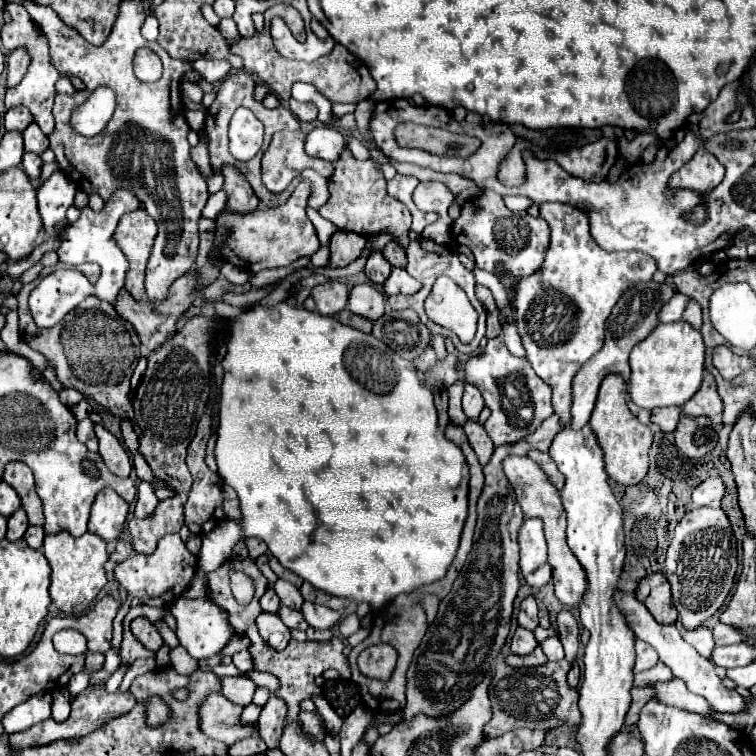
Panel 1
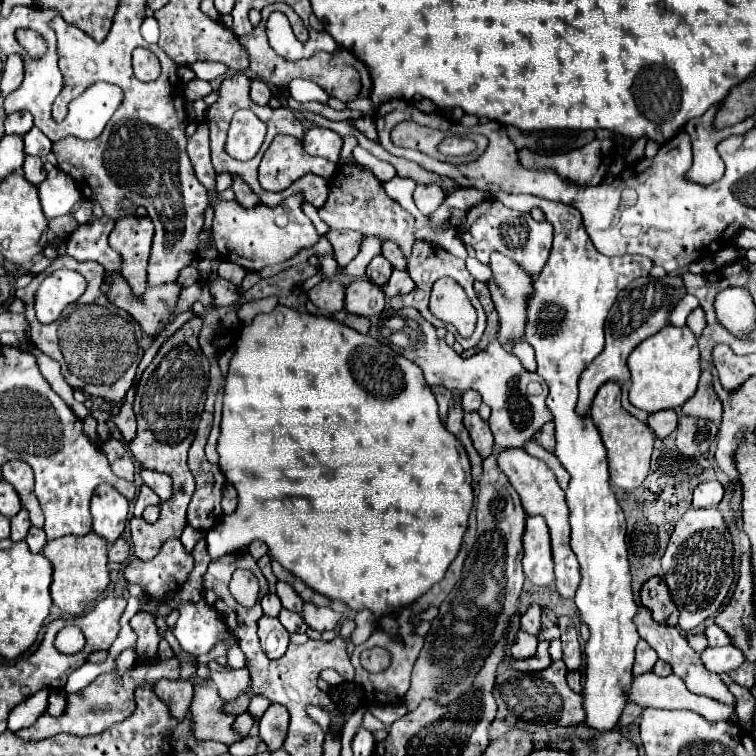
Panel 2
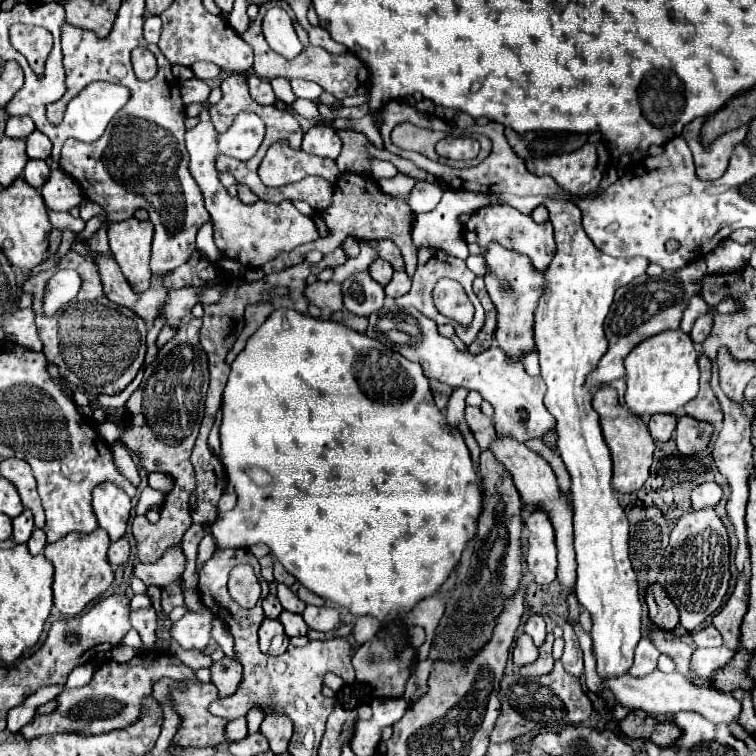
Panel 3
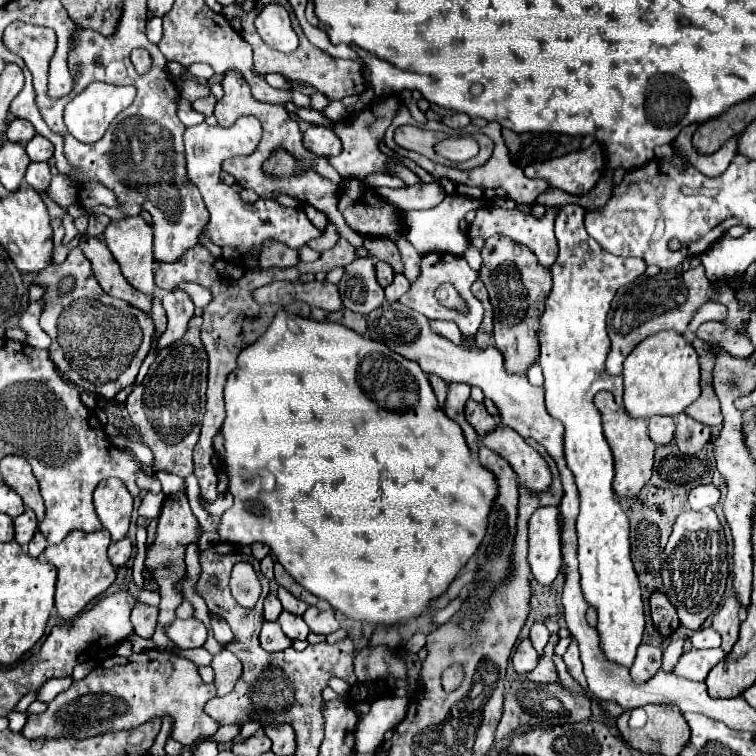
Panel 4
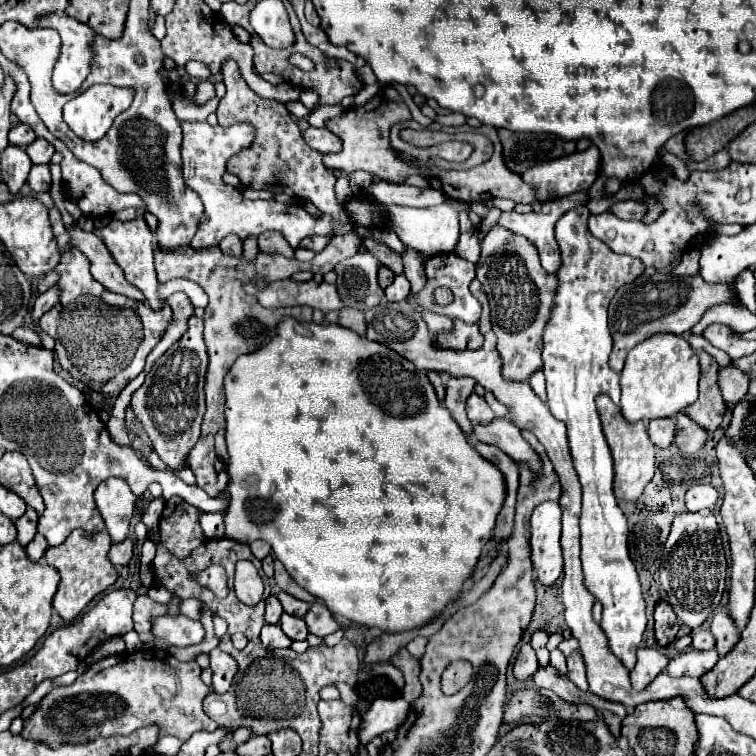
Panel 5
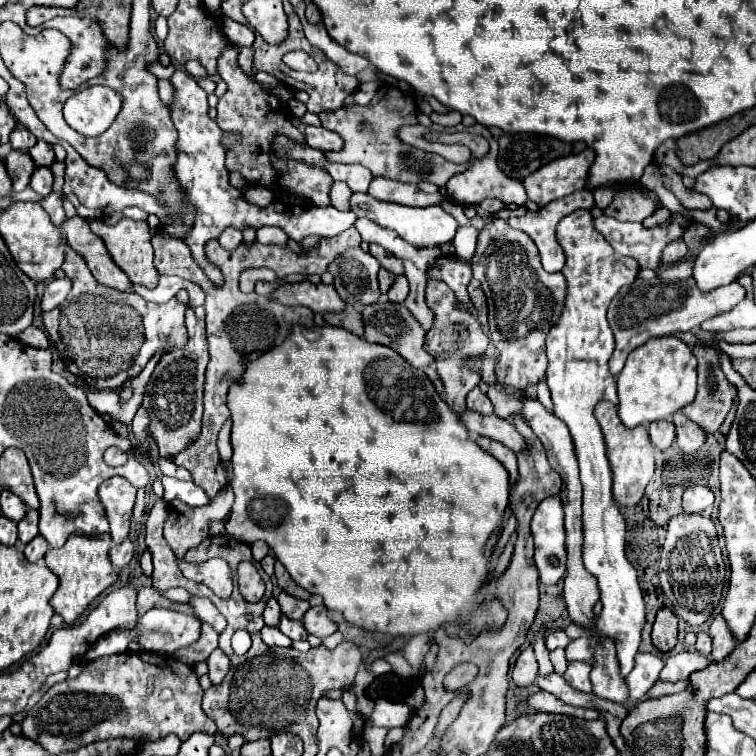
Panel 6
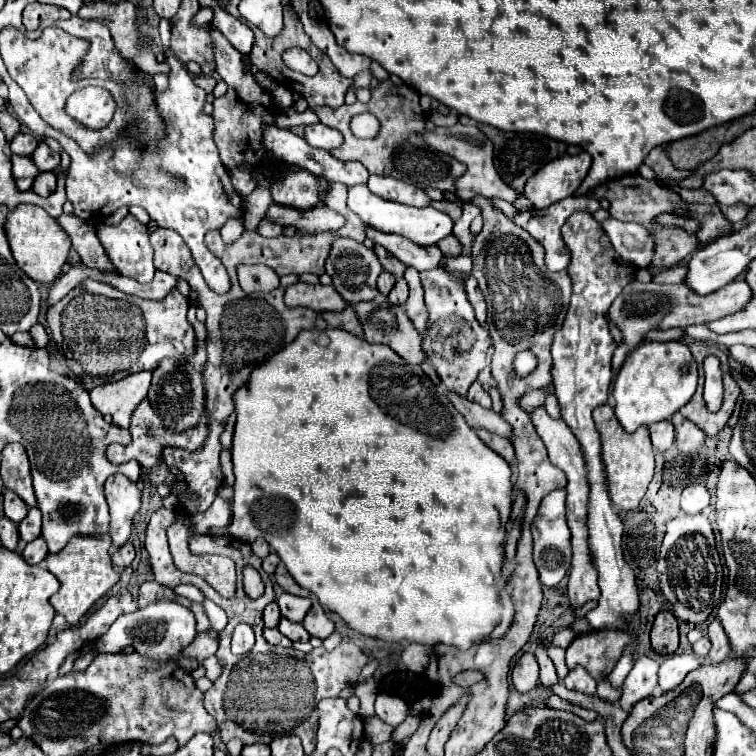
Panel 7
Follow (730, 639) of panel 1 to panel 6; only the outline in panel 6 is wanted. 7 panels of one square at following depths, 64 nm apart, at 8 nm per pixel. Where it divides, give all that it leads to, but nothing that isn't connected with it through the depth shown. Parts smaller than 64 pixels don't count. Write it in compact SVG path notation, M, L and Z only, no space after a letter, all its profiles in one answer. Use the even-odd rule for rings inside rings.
M700 632L700 634L698 634L698 640L696 640L696 644L694 644L694 648L696 648L700 654L708 656L710 650L712 650L712 640L710 640L710 636L708 636L706 632Z

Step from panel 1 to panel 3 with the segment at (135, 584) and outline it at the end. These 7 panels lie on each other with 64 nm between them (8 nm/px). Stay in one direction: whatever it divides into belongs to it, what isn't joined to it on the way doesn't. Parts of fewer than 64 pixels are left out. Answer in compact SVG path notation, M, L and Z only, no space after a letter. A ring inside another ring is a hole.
M170 548L156 564L134 564L134 574L146 586L154 584L158 588L164 588L182 576L184 566L186 566L184 552L180 548Z

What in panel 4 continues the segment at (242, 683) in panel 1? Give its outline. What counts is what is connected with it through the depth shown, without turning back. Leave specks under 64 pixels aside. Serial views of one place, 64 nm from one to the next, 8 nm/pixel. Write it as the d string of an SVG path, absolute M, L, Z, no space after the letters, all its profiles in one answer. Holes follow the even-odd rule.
M220 650L212 658L212 668L214 668L214 686L218 690L218 696L226 696L240 678L242 664L232 652Z

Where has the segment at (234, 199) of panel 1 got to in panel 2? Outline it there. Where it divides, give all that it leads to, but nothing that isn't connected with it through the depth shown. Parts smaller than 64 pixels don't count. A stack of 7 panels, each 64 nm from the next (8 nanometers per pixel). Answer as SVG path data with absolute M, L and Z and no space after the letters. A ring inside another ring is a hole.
M234 178L234 184L232 184L232 190L236 194L236 200L242 204L242 206L254 206L258 204L258 196L248 188L248 184L244 184L244 180L240 178Z

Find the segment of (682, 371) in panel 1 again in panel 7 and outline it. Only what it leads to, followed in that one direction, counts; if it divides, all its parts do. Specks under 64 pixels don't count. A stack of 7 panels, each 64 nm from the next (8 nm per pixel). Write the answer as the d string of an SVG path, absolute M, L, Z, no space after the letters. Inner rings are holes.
M674 340L672 342L644 342L628 354L628 358L624 360L624 364L614 380L612 396L616 402L616 406L614 406L616 418L626 432L634 432L638 426L650 426L654 422L670 420L674 412L678 412L686 402L690 402L690 398L696 392L696 382L698 382L696 360L692 358L686 344L674 342Z

